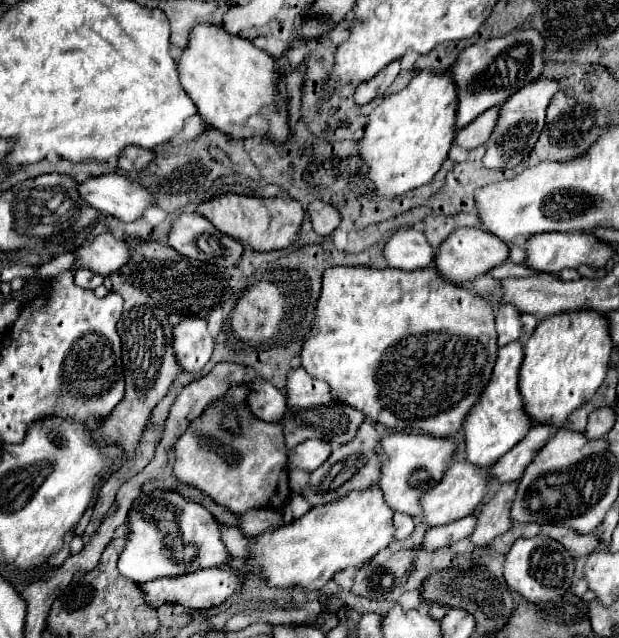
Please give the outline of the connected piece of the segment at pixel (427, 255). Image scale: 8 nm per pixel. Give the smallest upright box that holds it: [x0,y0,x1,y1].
[385,227,435,271]

